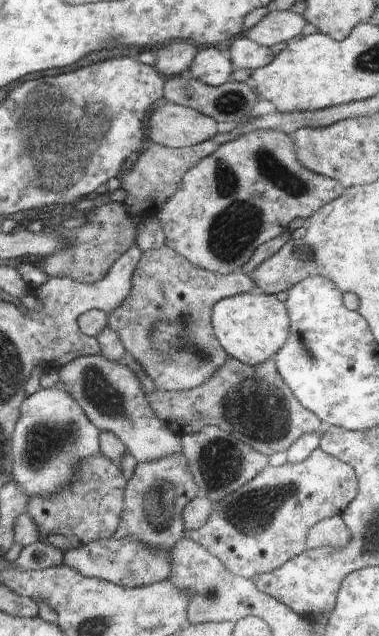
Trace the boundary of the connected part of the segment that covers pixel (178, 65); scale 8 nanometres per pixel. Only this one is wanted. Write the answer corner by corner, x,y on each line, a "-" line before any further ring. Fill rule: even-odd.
172,40
164,43
158,49
158,57
153,67
156,71
164,72
166,75
175,76
186,71
191,66
192,60
199,52
192,43
184,40

